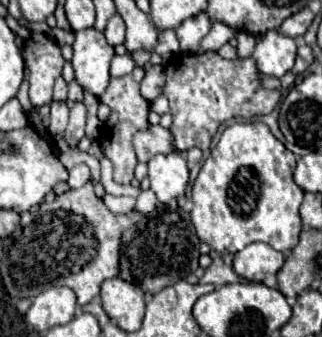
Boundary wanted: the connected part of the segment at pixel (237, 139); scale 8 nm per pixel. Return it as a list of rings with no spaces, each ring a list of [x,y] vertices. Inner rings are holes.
[[[234,123],[230,127],[224,129],[218,145],[210,151],[210,157],[204,161],[194,185],[192,185],[192,203],[194,203],[194,209],[190,211],[192,215],[192,223],[196,227],[196,235],[200,237],[200,241],[208,243],[210,249],[218,251],[218,253],[238,253],[242,251],[246,245],[254,243],[254,241],[262,241],[262,243],[268,243],[270,247],[274,247],[276,251],[288,251],[288,249],[294,249],[296,247],[296,241],[298,241],[298,235],[300,235],[300,229],[302,229],[302,221],[300,221],[300,215],[298,215],[298,209],[300,209],[300,203],[302,203],[302,197],[304,197],[304,191],[294,183],[292,179],[292,173],[294,173],[294,167],[296,167],[296,157],[292,151],[288,151],[268,129],[268,125],[264,123]]]

